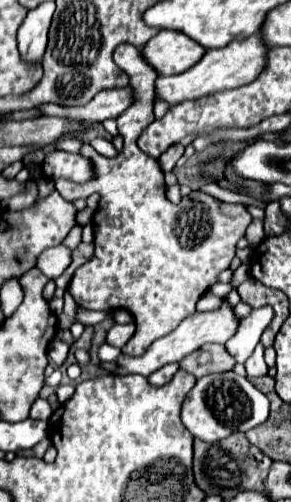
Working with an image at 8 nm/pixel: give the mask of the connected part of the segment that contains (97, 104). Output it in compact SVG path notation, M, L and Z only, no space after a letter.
M105 89L97 93L89 105L83 107L63 107L63 105L39 105L41 115L47 117L73 117L73 121L105 121L109 117L119 117L131 105L131 93L123 89Z

